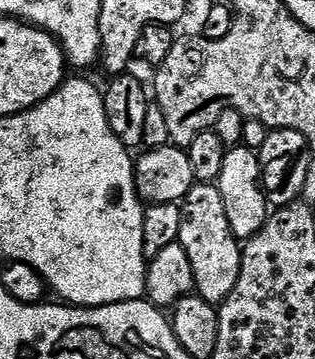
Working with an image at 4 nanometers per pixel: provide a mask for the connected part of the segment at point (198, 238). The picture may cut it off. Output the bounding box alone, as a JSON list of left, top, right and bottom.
[177,183,243,306]

